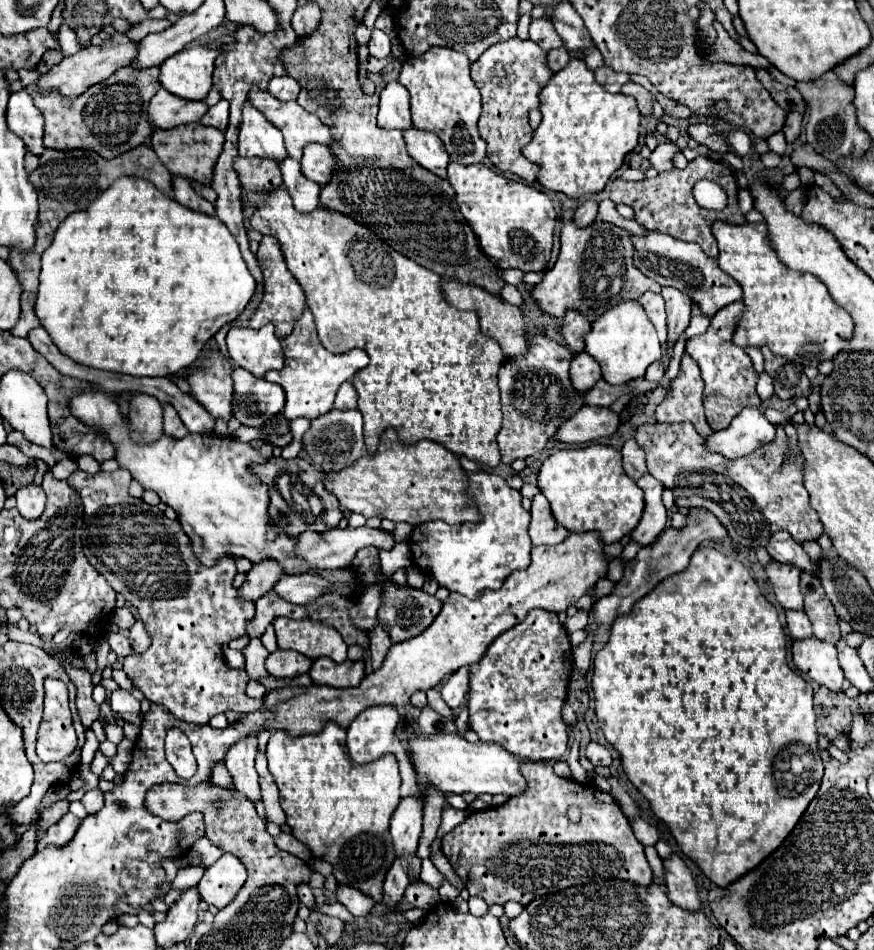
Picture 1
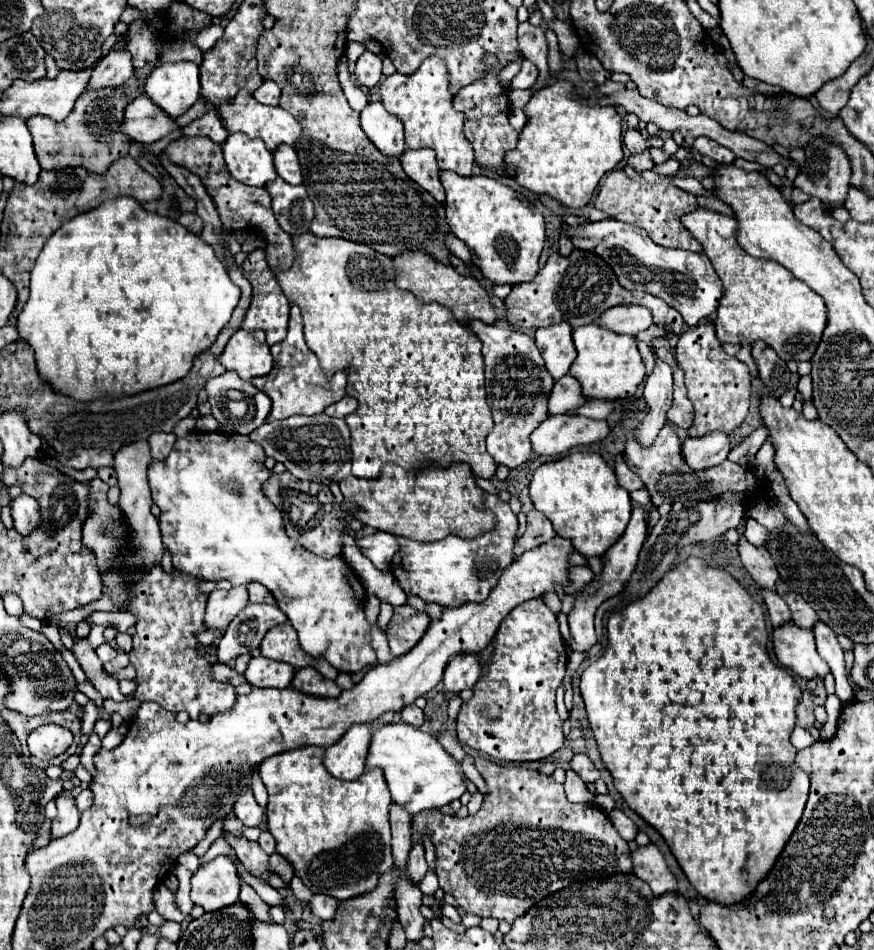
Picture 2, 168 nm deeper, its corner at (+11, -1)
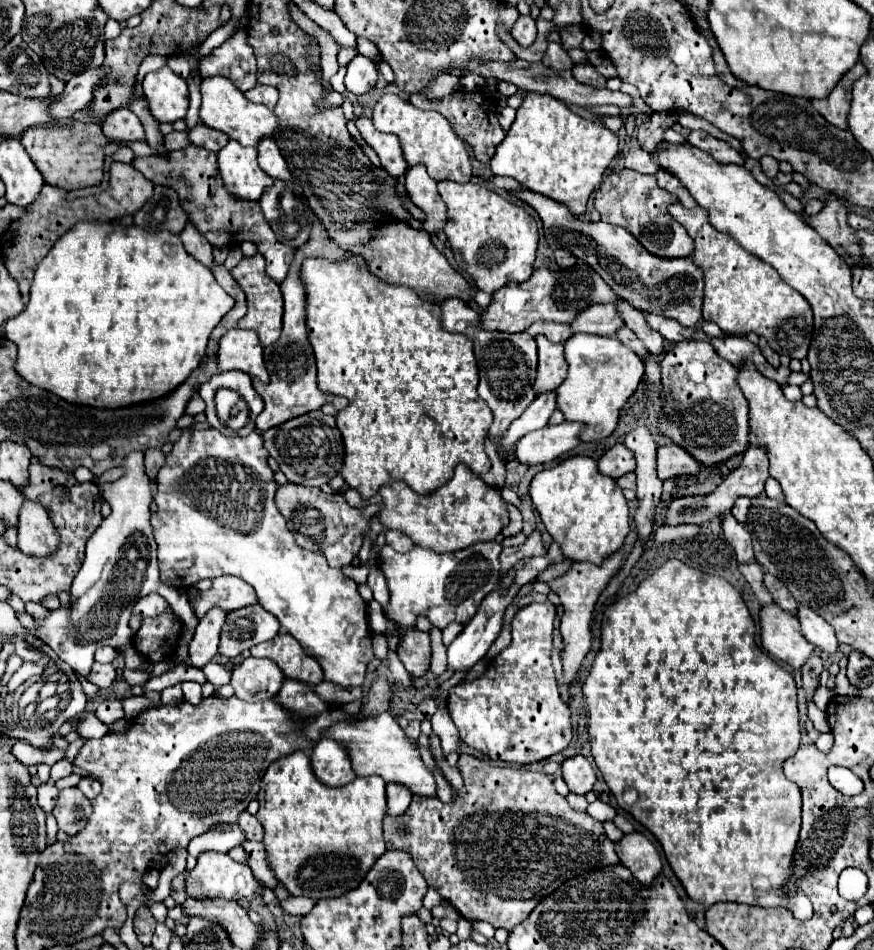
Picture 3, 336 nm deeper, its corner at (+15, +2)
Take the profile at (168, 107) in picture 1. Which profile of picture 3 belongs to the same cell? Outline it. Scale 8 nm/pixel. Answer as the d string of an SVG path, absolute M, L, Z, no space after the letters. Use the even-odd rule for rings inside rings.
M119 110L117 114L109 114L101 124L103 134L107 140L119 140L119 142L131 142L131 140L145 140L145 130L139 122L139 118L129 110Z

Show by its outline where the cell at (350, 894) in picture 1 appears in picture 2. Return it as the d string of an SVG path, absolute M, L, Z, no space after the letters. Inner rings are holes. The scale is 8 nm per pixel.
M313 895L309 905L311 905L313 915L317 915L317 917L321 917L325 921L331 921L335 917L335 913L337 913L339 901L329 897L329 895Z

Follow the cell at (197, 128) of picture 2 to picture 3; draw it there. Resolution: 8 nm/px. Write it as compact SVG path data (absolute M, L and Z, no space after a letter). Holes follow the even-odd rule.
M197 124L193 130L189 130L189 140L191 140L191 144L201 146L201 148L211 150L211 152L219 152L229 142L229 138L223 132L211 130L211 128L203 126L203 124Z

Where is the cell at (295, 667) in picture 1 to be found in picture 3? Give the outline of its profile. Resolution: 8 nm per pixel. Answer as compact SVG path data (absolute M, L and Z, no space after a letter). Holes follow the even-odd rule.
M249 656L231 672L229 684L233 686L237 698L245 702L261 702L275 698L283 680L285 676L277 670L275 662Z

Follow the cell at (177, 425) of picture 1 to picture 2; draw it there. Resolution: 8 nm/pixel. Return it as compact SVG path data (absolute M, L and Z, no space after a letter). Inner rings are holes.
M153 433L153 437L149 437L149 445L151 445L151 455L153 459L165 459L175 443L175 433Z

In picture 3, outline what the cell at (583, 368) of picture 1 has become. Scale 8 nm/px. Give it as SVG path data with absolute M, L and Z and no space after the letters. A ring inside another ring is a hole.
M555 392L549 394L541 394L541 398L535 398L529 408L507 428L507 432L501 438L501 450L499 450L499 458L503 462L507 462L507 450L511 450L517 440L533 430L539 430L541 426L547 424L549 416L555 410Z

